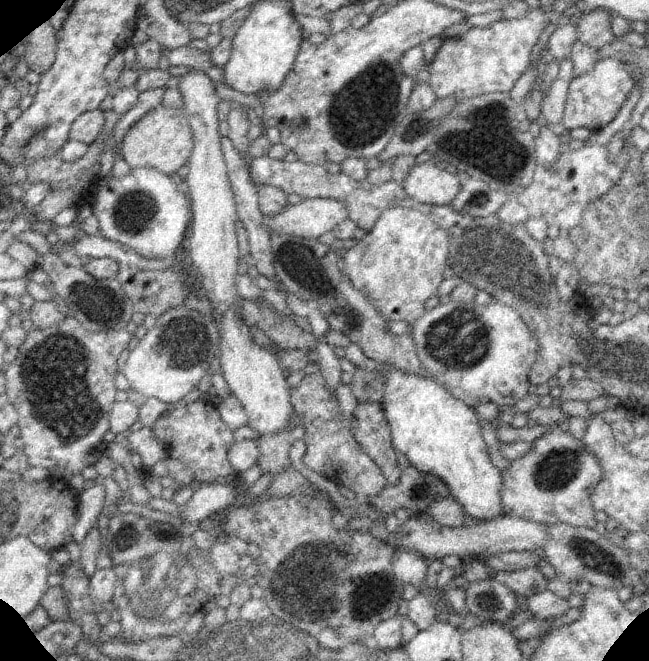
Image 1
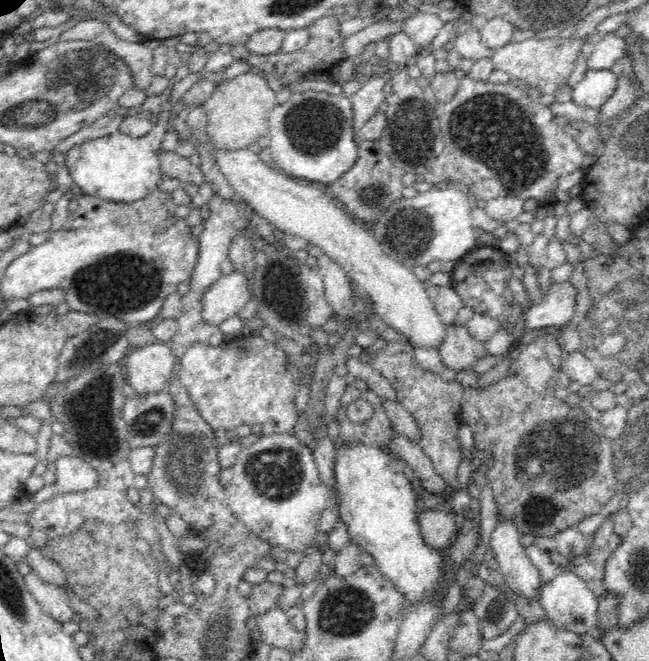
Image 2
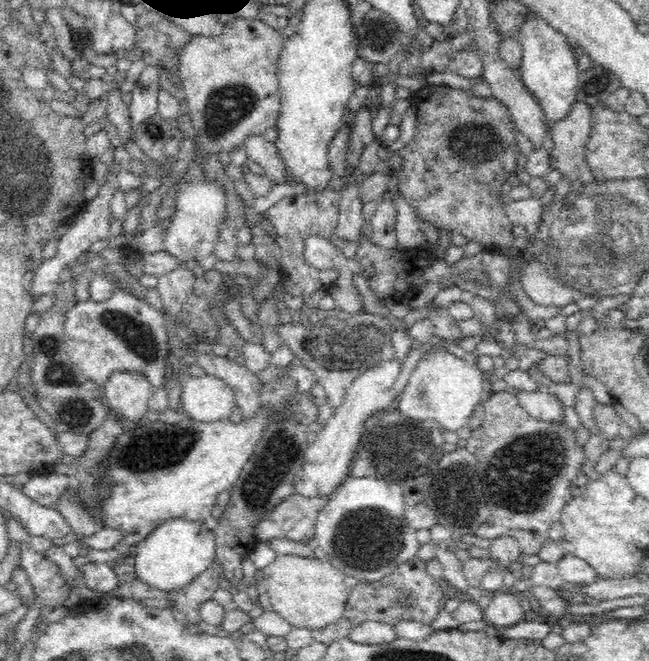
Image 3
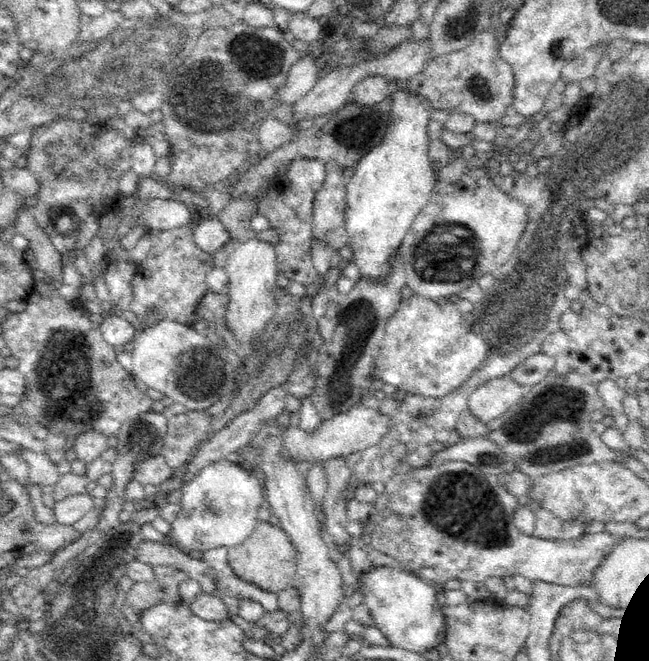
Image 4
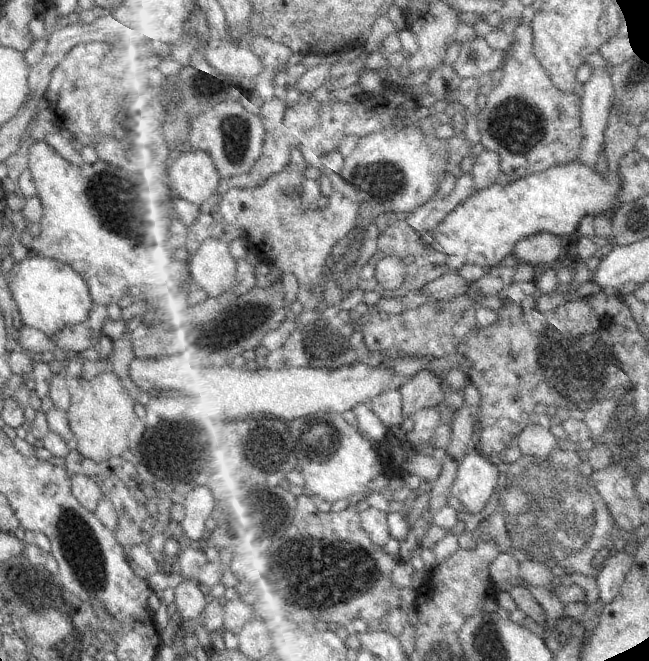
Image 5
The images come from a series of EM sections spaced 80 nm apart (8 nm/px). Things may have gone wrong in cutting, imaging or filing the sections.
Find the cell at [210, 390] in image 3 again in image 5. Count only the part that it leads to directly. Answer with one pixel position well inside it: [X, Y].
[213, 270]

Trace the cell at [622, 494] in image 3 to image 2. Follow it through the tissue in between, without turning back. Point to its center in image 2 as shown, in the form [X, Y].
[546, 63]

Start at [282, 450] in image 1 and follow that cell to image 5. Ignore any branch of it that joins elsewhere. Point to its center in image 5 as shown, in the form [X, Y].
[424, 387]

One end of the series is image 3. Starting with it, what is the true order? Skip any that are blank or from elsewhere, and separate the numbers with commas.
3, 5, 2, 1, 4

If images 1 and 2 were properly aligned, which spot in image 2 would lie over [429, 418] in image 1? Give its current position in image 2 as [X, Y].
[358, 479]

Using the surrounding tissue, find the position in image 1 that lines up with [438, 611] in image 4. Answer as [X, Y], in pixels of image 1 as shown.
[294, 18]

